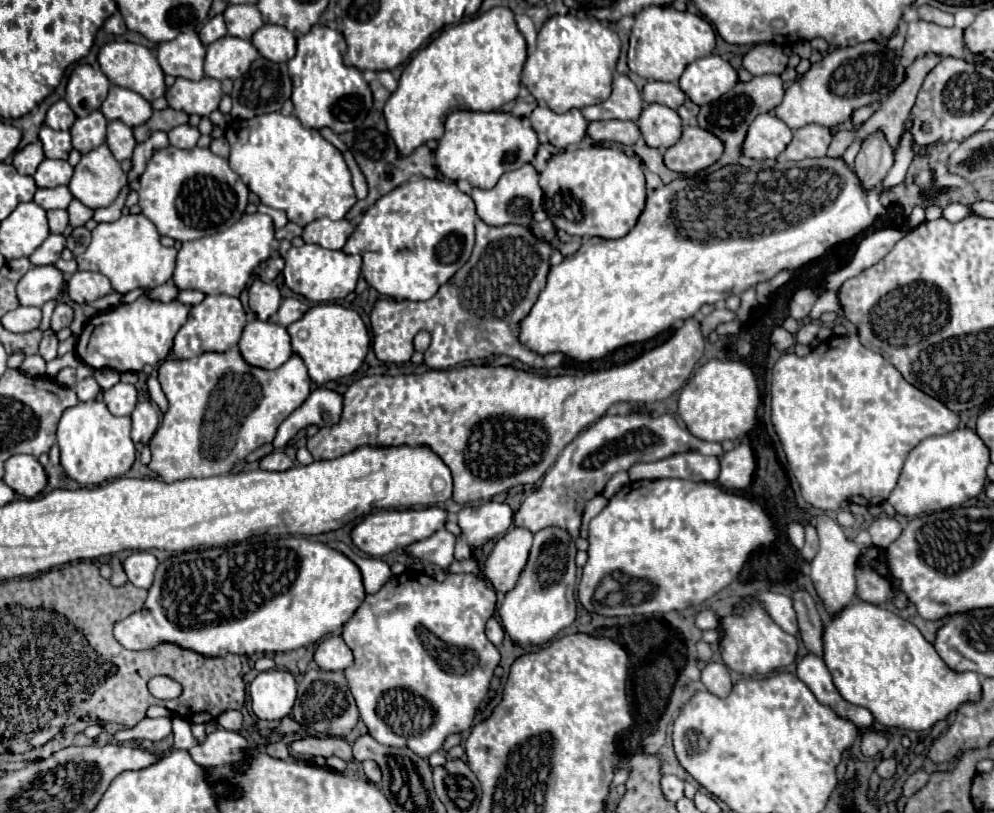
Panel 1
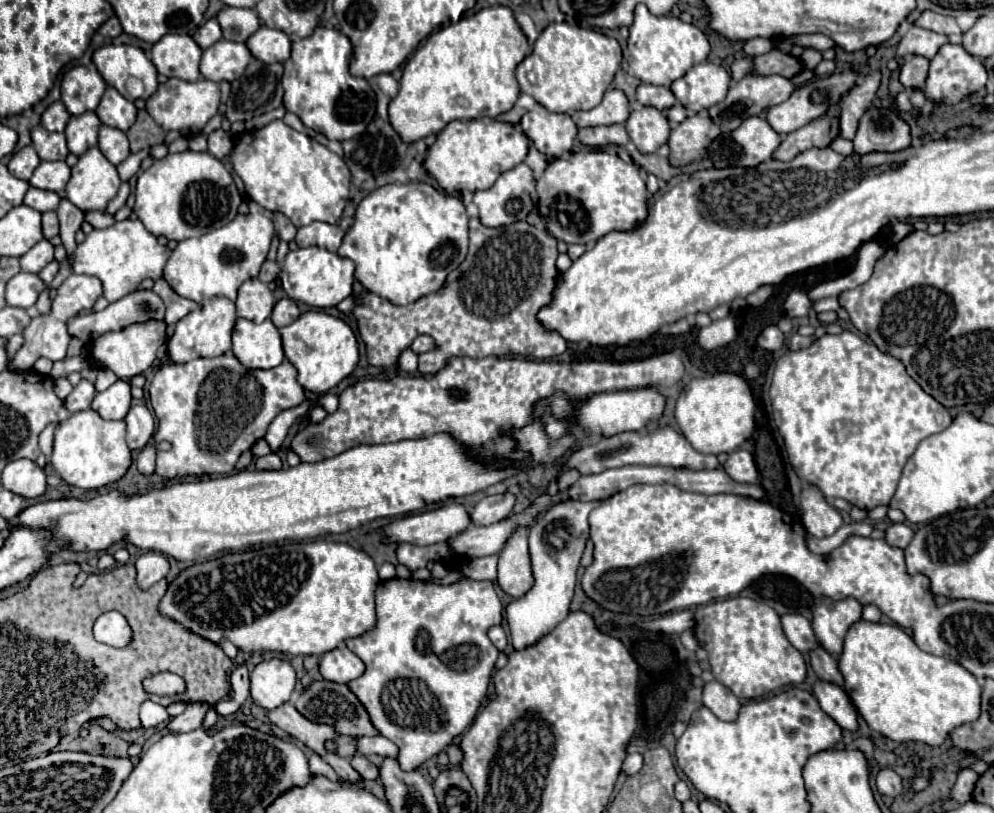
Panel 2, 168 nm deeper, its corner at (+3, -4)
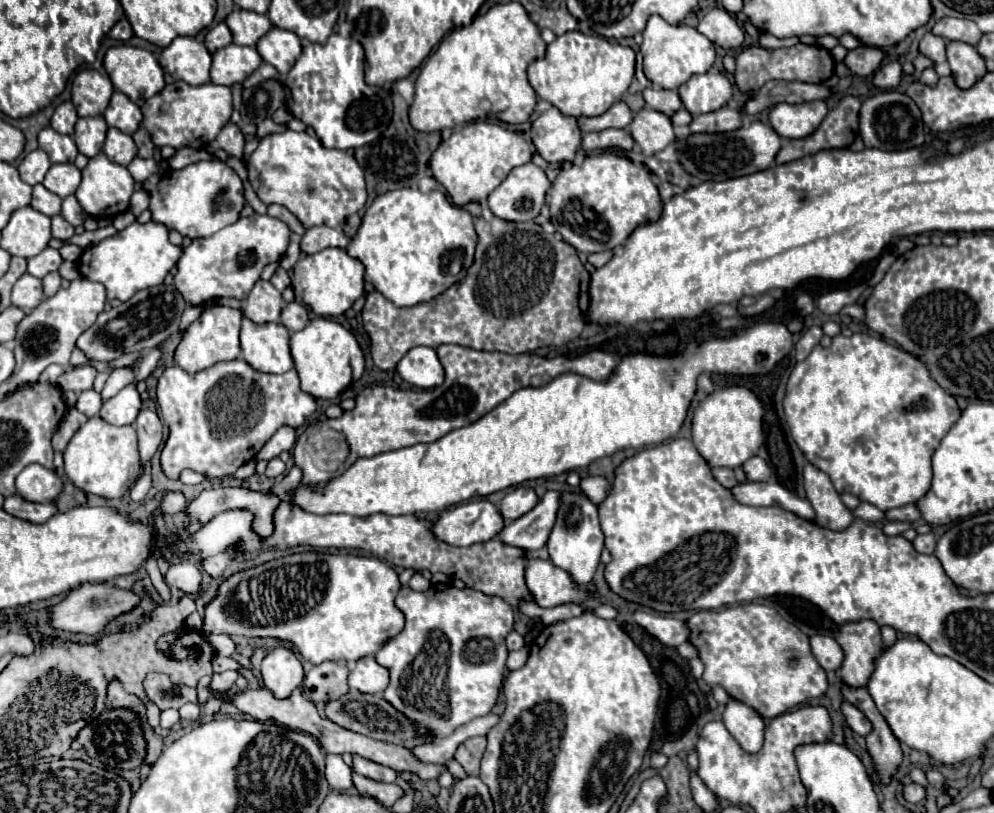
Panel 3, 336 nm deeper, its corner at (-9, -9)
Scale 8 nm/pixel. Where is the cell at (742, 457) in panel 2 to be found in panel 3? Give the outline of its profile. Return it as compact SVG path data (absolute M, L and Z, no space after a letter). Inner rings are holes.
M751 457L743 463L743 471L747 475L747 481L769 481L771 469L761 457Z

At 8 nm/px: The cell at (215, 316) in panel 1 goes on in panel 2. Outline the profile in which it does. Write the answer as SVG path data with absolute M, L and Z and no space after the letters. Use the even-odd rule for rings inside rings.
M227 298L203 300L199 308L195 308L175 324L175 332L169 338L169 346L167 346L169 358L175 364L185 364L189 360L203 358L203 356L213 358L213 356L225 354L227 350L231 350L231 330L235 326L235 320L237 320L237 314L235 314L235 304L231 300Z

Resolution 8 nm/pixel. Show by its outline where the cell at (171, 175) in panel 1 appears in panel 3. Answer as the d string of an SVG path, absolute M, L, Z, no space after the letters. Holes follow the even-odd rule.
M219 159L199 161L185 169L165 173L149 195L151 219L155 223L167 225L169 231L179 231L189 239L211 237L219 229L233 225L241 217L241 209L245 205L243 183L239 175Z

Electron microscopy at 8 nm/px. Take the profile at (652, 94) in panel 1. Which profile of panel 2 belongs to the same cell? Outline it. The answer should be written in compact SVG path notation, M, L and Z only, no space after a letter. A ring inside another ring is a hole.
M641 84L637 86L637 102L643 106L653 106L661 112L667 112L675 104L675 96L667 86Z

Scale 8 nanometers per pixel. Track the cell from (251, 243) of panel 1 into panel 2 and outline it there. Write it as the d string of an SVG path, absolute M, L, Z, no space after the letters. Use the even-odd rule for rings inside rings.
M237 214L229 224L213 232L207 232L199 238L181 240L165 264L163 278L179 296L195 302L213 296L225 296L229 300L235 300L239 284L259 274L273 236L275 226L267 214Z

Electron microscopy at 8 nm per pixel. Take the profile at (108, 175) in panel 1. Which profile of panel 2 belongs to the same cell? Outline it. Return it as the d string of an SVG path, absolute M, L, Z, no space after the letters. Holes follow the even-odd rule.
M89 148L85 154L79 156L79 162L71 168L71 180L67 182L67 198L83 212L89 210L105 210L107 204L115 198L119 190L119 174L117 168L99 152L99 148Z

